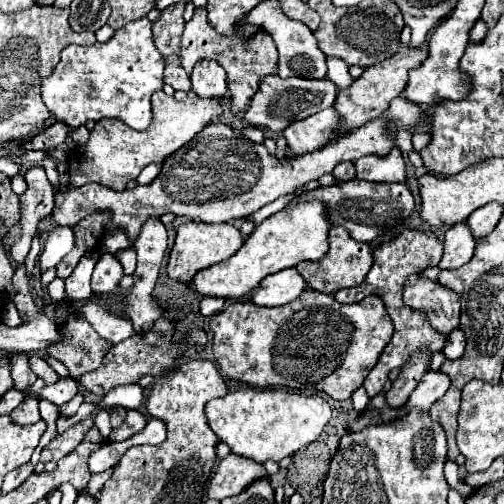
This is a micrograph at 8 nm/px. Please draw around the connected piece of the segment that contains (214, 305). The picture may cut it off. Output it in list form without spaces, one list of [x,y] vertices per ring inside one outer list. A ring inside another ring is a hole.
[[[201,299],[199,311],[201,311],[201,315],[205,315],[205,317],[213,317],[213,315],[219,313],[223,307],[225,307],[225,301],[223,301],[223,299]]]

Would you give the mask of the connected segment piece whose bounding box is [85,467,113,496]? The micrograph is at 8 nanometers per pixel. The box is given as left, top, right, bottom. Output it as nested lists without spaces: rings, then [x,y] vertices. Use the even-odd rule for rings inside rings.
[[[113,467],[99,474],[93,474],[88,482],[85,490],[91,496],[96,496],[102,489],[105,481],[107,481],[113,473]]]

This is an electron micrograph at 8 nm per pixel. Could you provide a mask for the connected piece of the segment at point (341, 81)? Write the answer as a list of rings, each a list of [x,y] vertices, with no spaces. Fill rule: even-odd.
[[[327,57],[327,79],[335,83],[337,91],[343,91],[351,85],[351,75],[347,69],[347,63],[337,57]]]

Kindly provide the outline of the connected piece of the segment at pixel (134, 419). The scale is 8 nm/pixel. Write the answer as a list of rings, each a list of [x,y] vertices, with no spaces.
[[[131,409],[131,411],[127,411],[127,421],[123,423],[123,427],[121,427],[121,429],[113,429],[109,439],[113,439],[113,441],[129,439],[131,435],[143,431],[145,425],[147,425],[147,421],[149,421],[149,417],[147,417],[145,413],[141,413],[141,411],[137,411],[137,409]]]

